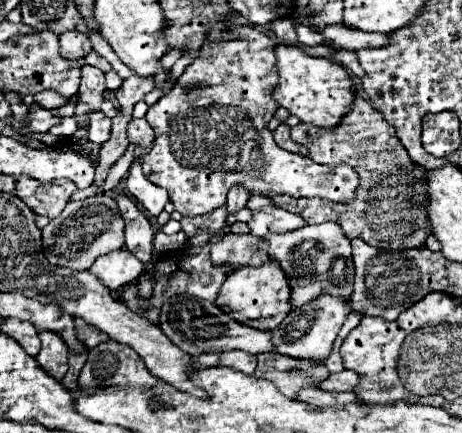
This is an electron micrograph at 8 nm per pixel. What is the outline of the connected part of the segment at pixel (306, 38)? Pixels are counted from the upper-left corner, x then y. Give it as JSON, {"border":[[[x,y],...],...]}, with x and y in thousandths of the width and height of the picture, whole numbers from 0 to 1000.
{"border":[[[626,42],[630,51],[634,51],[634,60],[639,60],[639,74],[643,74],[643,88],[647,88],[647,97],[652,102],[660,102],[660,106],[686,106],[686,102],[712,102],[703,88],[695,88],[695,79],[690,74],[677,74],[677,69],[669,69],[665,60],[656,60],[656,55],[647,55],[639,42]]]}

